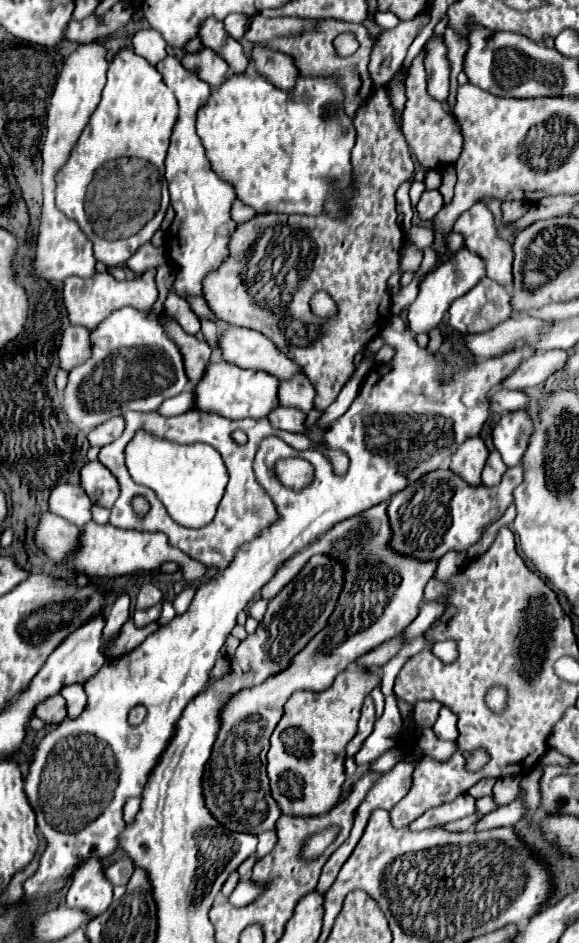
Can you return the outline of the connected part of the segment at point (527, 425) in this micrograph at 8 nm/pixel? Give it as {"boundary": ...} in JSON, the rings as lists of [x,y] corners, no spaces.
{"boundary":[[[528,410],[504,412],[502,418],[494,426],[494,446],[500,452],[506,466],[520,464],[524,450],[528,448],[532,430],[536,430],[536,422]]]}

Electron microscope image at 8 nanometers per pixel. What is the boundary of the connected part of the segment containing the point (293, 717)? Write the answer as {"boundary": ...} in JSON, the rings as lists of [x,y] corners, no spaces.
{"boundary":[[[350,664],[344,672],[338,674],[338,678],[322,692],[310,692],[300,690],[288,698],[284,704],[284,714],[270,738],[270,750],[268,750],[268,778],[272,788],[272,798],[278,802],[280,810],[284,814],[294,816],[316,816],[332,810],[340,796],[342,796],[342,784],[346,780],[344,774],[344,750],[346,744],[356,736],[360,708],[364,698],[374,690],[374,686],[380,686],[380,676],[358,670],[356,664]]]}

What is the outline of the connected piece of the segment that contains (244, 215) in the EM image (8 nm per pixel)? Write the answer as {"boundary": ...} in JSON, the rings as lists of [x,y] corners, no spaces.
{"boundary":[[[240,200],[234,202],[234,206],[232,206],[232,218],[234,218],[238,224],[244,224],[244,222],[248,222],[248,218],[254,218],[254,216],[256,216],[256,212],[254,212],[250,206],[246,206],[246,204],[240,202]]]}

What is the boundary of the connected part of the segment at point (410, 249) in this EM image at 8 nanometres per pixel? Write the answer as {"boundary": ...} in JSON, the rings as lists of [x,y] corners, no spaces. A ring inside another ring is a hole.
{"boundary":[[[412,243],[406,244],[406,248],[404,248],[404,254],[402,254],[402,272],[406,272],[406,270],[412,270],[412,272],[416,272],[422,260],[423,252]]]}

